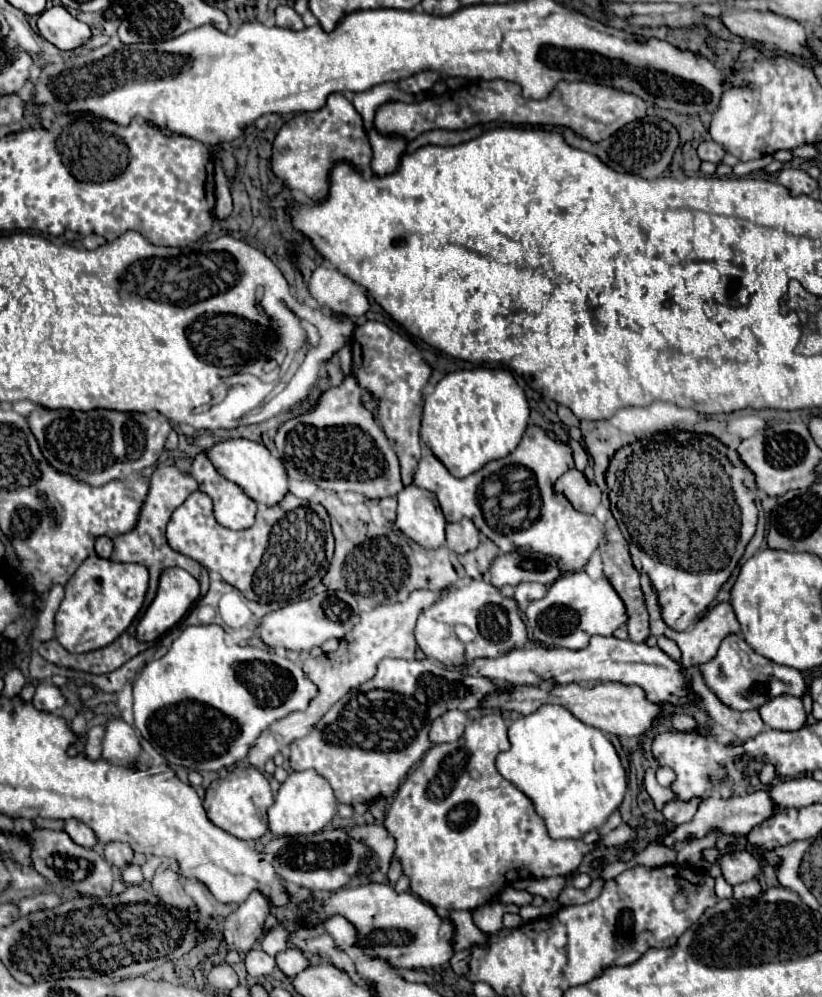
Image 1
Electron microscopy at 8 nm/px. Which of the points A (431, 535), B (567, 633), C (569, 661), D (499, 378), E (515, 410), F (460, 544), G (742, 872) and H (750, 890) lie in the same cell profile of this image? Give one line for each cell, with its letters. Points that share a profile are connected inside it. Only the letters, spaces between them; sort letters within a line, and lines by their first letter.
A
B
C
D E
F
G
H

